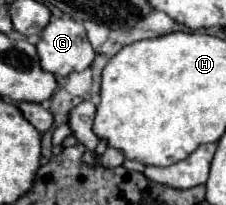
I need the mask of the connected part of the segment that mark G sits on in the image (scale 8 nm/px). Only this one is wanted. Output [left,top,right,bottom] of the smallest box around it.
[36,17,96,77]

